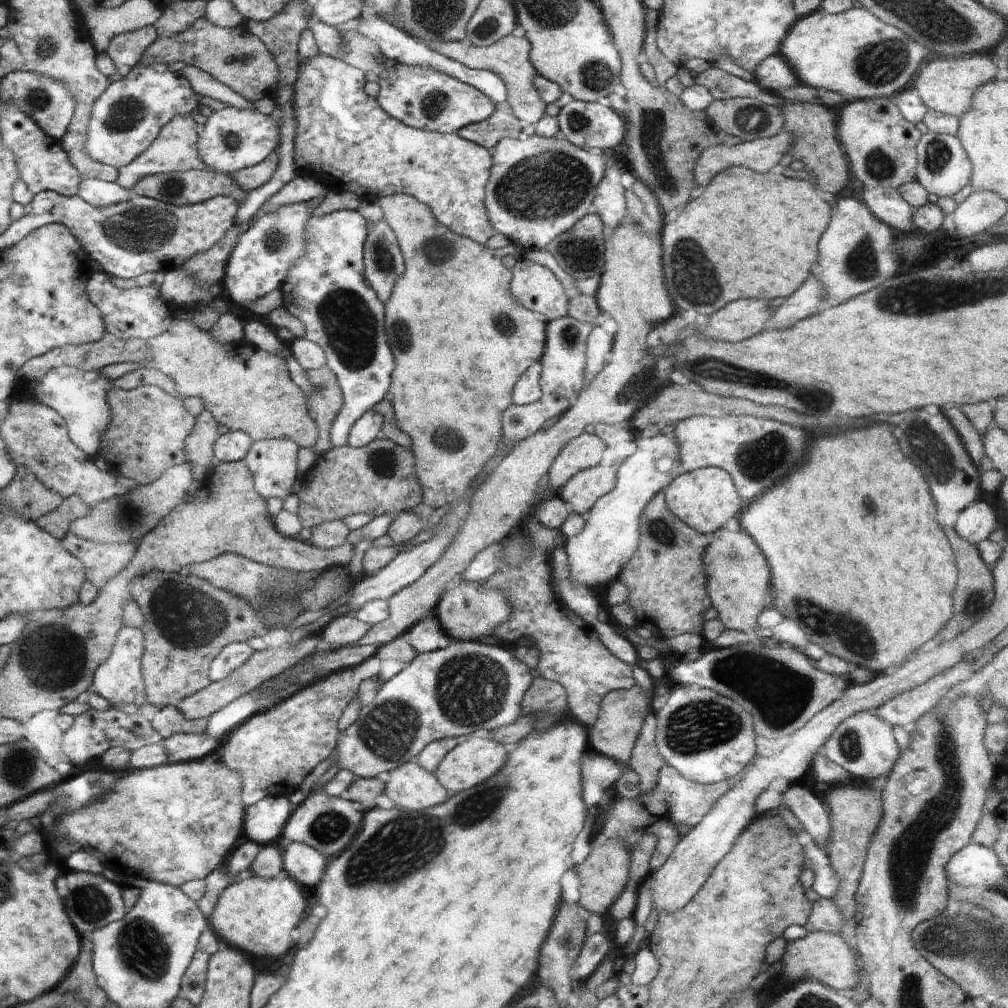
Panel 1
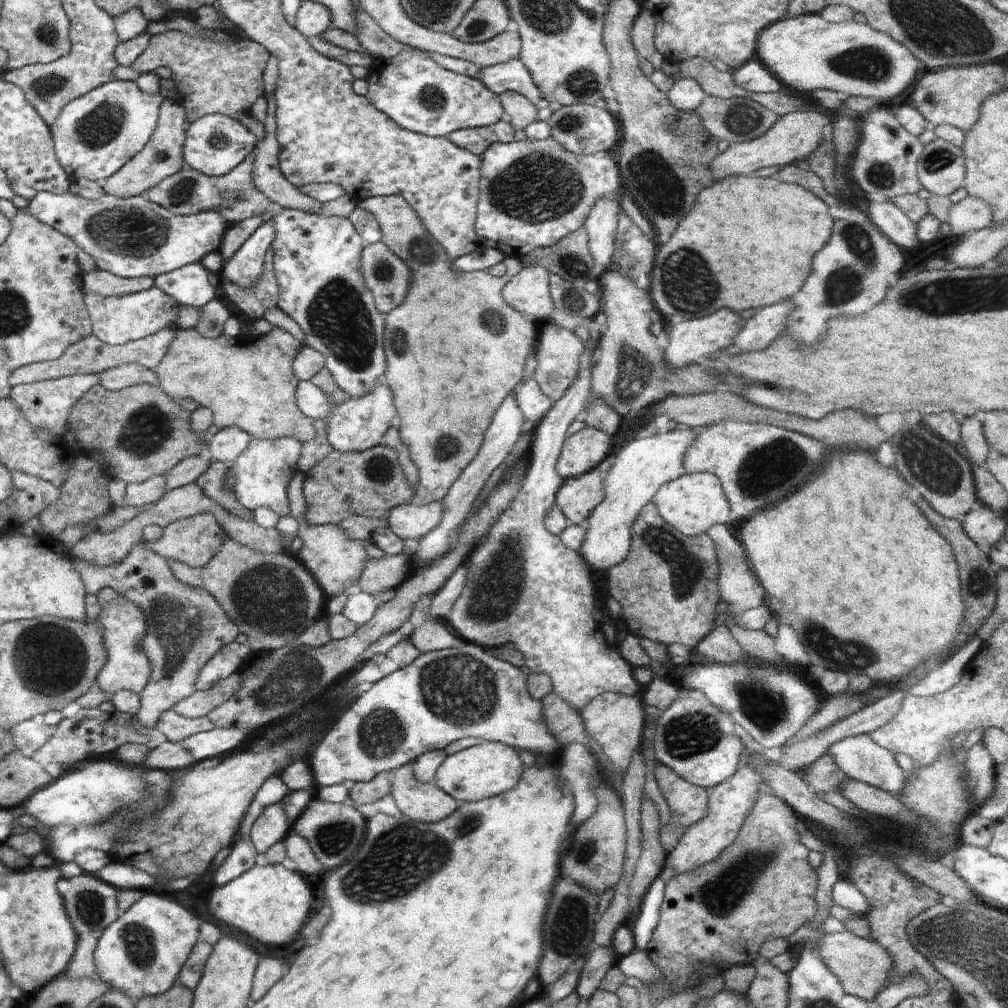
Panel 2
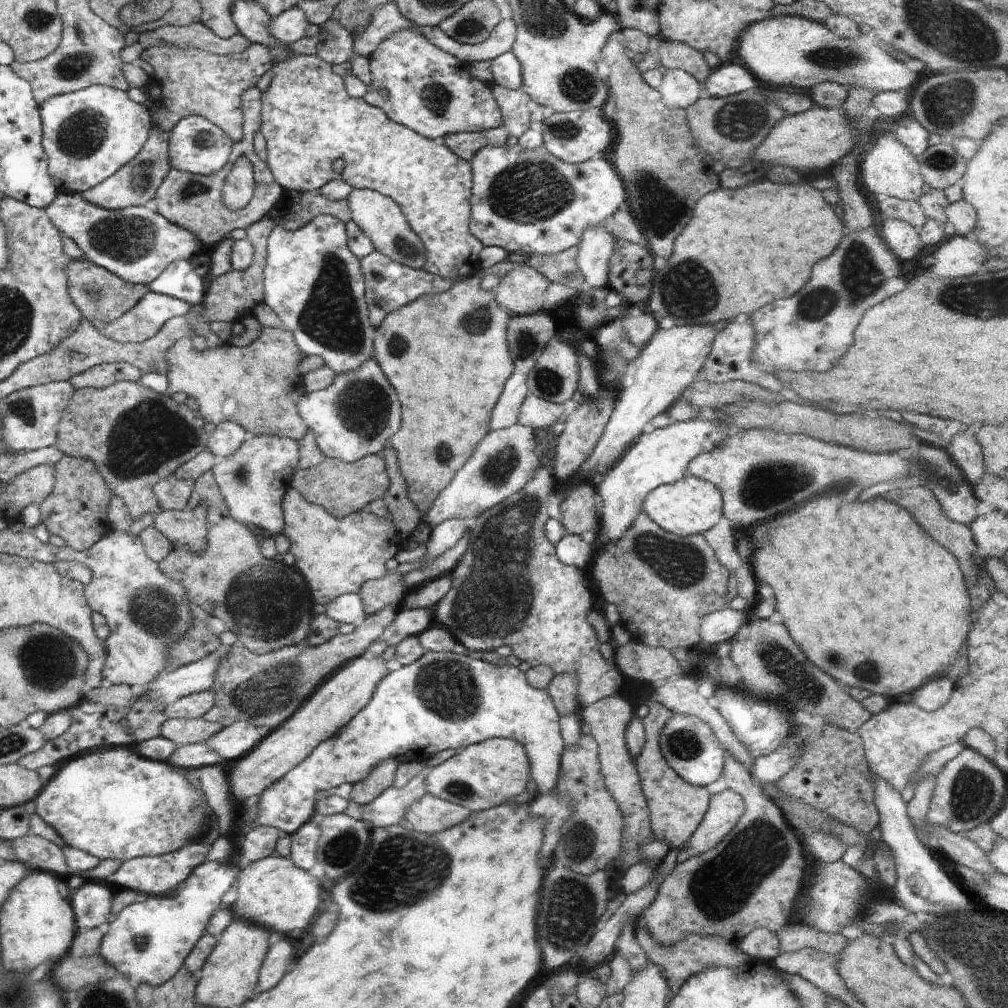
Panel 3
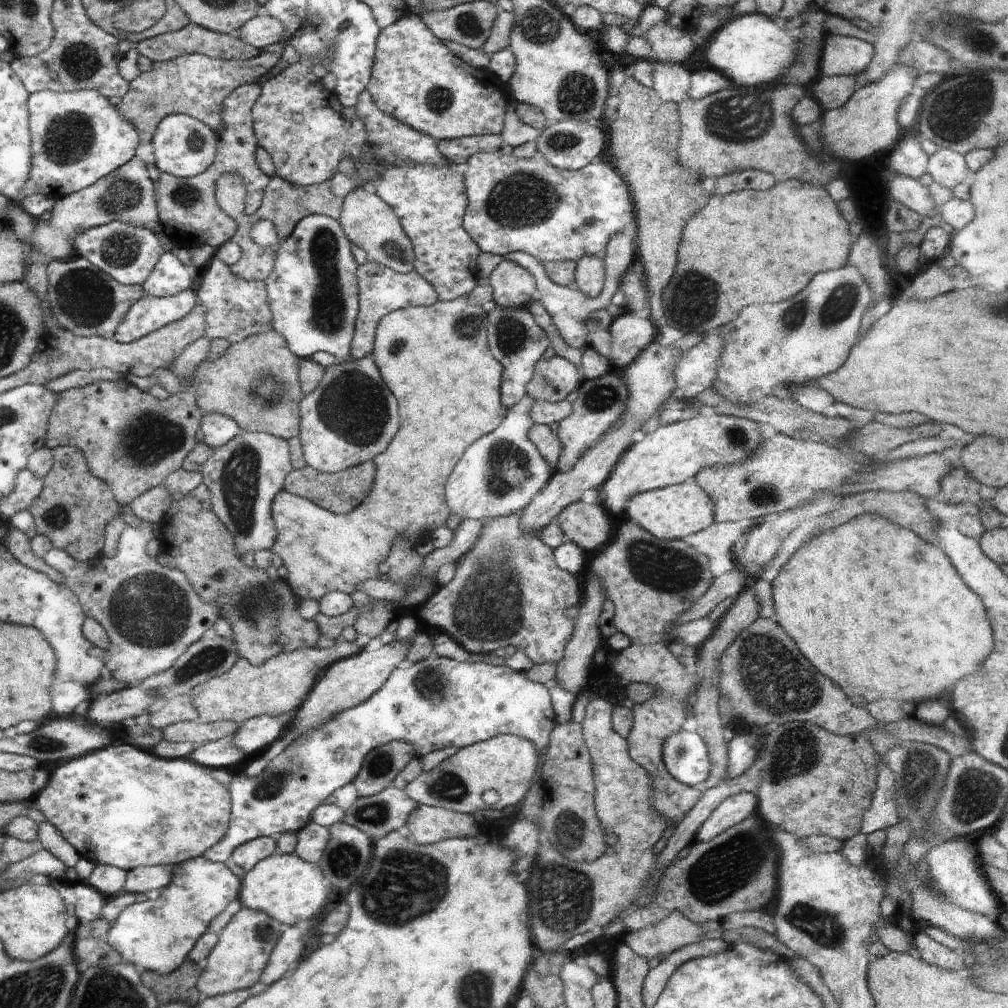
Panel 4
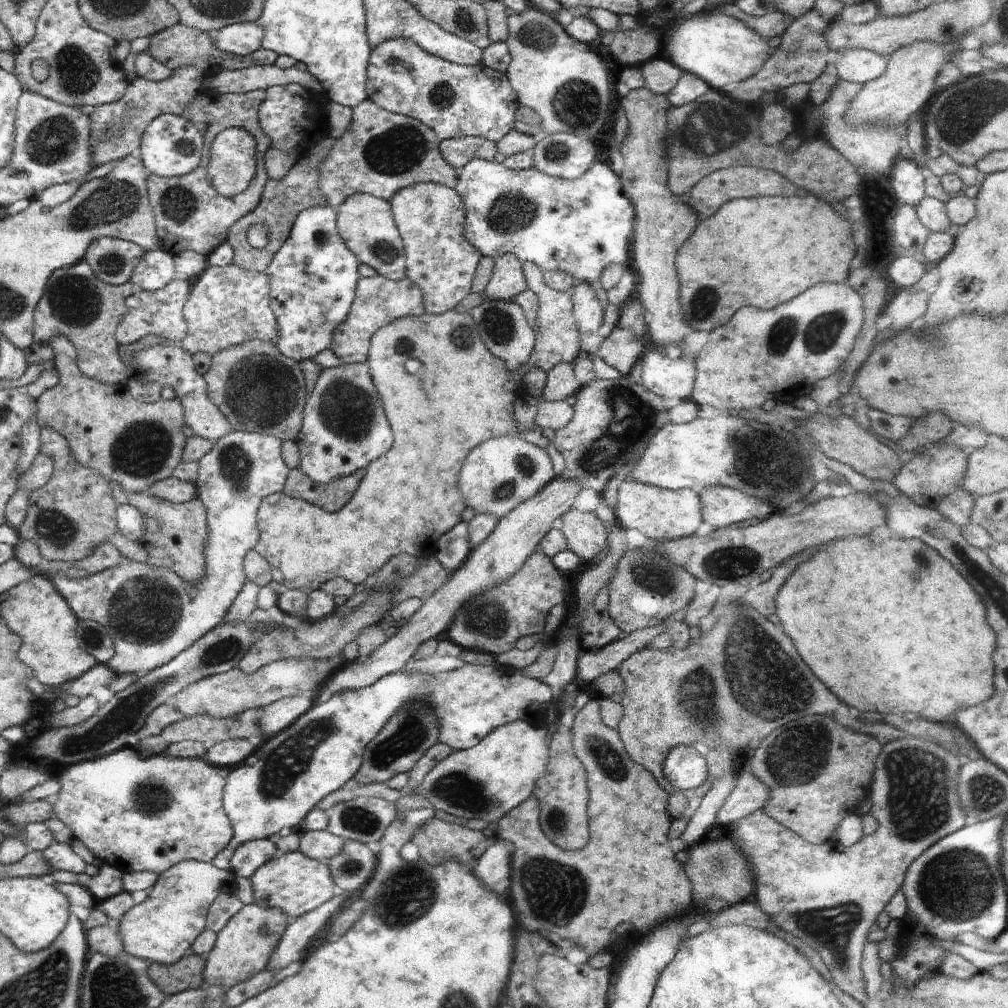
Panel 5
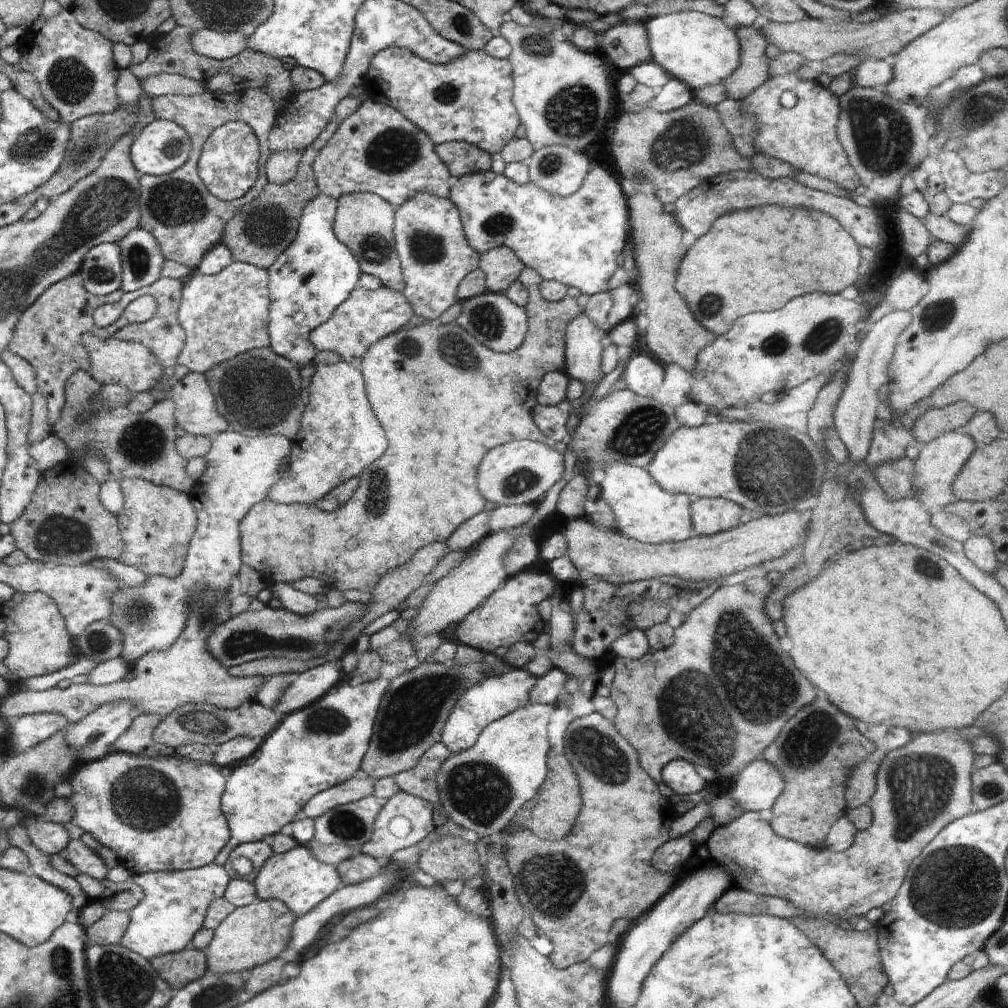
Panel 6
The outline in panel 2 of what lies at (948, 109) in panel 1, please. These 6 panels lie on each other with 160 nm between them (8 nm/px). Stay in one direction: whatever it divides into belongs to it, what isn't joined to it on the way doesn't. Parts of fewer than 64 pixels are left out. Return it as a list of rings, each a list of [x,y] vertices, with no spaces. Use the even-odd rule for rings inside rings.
[[[990,63],[974,66],[960,66],[960,68],[944,68],[944,70],[927,71],[926,75],[918,80],[914,92],[912,92],[913,105],[920,111],[920,114],[926,118],[930,126],[936,125],[952,125],[966,132],[970,130],[970,126],[976,122],[978,114],[980,114],[980,104],[984,102],[984,98],[988,98],[990,94],[996,94],[1004,88],[1006,76],[1004,76],[1004,68],[1002,66],[990,66]]]

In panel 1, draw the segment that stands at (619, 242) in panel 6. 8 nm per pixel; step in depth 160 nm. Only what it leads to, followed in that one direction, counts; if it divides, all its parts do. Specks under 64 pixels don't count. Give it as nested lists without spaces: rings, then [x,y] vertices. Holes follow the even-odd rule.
[[[531,135],[513,139],[503,138],[496,143],[492,152],[493,165],[485,188],[485,207],[494,233],[502,233],[526,250],[544,249],[559,234],[584,218],[592,204],[598,182],[604,176],[606,160],[600,154],[590,154],[568,139],[559,140],[556,137],[542,138]]]

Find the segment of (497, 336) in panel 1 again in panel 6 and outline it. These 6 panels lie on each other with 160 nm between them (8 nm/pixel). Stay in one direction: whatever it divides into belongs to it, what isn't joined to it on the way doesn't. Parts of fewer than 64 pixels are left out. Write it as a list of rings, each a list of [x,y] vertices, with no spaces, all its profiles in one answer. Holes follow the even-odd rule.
[[[348,193],[337,200],[333,229],[336,238],[345,244],[356,257],[362,273],[377,276],[381,284],[388,280],[402,280],[401,262],[396,254],[393,226],[393,206],[374,193]],[[524,267],[519,274],[518,280],[526,287],[529,297],[527,305],[524,307],[528,315],[528,334],[524,337],[523,343],[520,345],[518,350],[512,352],[512,354],[496,354],[492,350],[486,350],[484,346],[480,346],[468,332],[464,332],[460,325],[454,323],[438,323],[424,321],[422,324],[414,325],[413,327],[406,327],[405,329],[397,329],[393,333],[388,333],[381,339],[378,339],[368,350],[362,358],[362,362],[358,364],[360,372],[363,374],[364,382],[366,382],[366,394],[368,394],[368,400],[370,400],[370,406],[374,410],[374,391],[380,391],[380,398],[376,400],[376,408],[378,408],[378,414],[380,418],[384,420],[384,424],[396,424],[392,422],[390,415],[408,416],[408,426],[412,428],[384,428],[386,432],[386,438],[388,438],[388,450],[384,452],[382,458],[378,458],[376,462],[372,462],[364,472],[361,472],[358,476],[360,483],[354,494],[348,499],[348,502],[344,503],[343,507],[340,507],[340,512],[336,514],[330,514],[330,512],[324,512],[324,510],[318,510],[318,507],[302,503],[290,503],[289,505],[273,501],[272,499],[264,499],[262,502],[256,503],[251,506],[251,509],[245,514],[245,517],[240,521],[239,531],[241,534],[241,559],[243,564],[247,564],[257,570],[263,581],[270,587],[278,582],[286,582],[286,584],[292,584],[304,576],[314,576],[314,578],[328,578],[328,582],[332,582],[332,586],[336,586],[338,590],[360,590],[366,596],[369,595],[376,586],[376,583],[385,576],[385,574],[393,568],[402,566],[405,562],[408,562],[409,558],[412,558],[415,552],[418,552],[422,547],[433,542],[444,543],[445,540],[456,530],[465,520],[472,518],[475,514],[478,514],[484,504],[486,503],[483,498],[480,498],[478,490],[476,490],[476,484],[474,484],[474,474],[476,474],[476,466],[480,462],[480,458],[484,456],[484,452],[488,452],[490,448],[494,446],[500,446],[502,442],[510,442],[514,439],[531,440],[536,442],[543,442],[551,447],[552,439],[548,438],[533,421],[531,408],[537,403],[538,387],[541,381],[541,377],[545,374],[551,373],[552,371],[563,371],[565,370],[565,330],[568,323],[578,313],[582,313],[583,308],[578,304],[577,298],[574,298],[574,290],[570,290],[568,294],[562,300],[556,302],[548,302],[542,298],[540,294],[540,285],[542,278],[540,274],[533,268]],[[440,382],[442,382],[442,396],[440,396]],[[380,399],[386,399],[386,406],[380,402]],[[424,406],[424,412],[420,410]],[[422,430],[422,432],[420,432]],[[310,532],[312,532],[312,546],[310,546]]]

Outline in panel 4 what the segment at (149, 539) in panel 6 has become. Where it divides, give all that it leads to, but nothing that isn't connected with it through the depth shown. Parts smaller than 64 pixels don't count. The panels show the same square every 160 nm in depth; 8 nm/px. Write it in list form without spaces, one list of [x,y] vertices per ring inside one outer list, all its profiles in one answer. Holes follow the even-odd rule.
[[[200,483],[179,501],[172,501],[160,522],[163,543],[157,559],[162,566],[181,570],[204,602],[221,608],[221,616],[232,625],[239,656],[260,666],[278,653],[314,647],[319,639],[316,621],[300,615],[296,596],[286,580],[271,579],[268,572],[250,568],[236,550],[235,540],[211,509],[211,492]]]

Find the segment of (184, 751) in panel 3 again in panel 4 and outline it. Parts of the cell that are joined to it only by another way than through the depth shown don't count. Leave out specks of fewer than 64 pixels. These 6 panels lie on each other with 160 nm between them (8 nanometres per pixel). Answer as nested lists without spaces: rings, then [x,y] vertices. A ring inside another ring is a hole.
[[[224,737],[206,745],[196,746],[189,756],[190,760],[208,769],[227,769],[246,758],[241,750],[233,745],[233,738]]]

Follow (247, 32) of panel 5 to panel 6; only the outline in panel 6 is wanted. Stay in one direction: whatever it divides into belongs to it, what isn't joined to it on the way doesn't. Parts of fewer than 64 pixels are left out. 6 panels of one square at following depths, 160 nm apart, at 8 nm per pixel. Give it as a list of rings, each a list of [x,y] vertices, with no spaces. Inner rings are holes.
[[[200,29],[191,38],[193,49],[211,59],[226,60],[248,48],[242,33]]]

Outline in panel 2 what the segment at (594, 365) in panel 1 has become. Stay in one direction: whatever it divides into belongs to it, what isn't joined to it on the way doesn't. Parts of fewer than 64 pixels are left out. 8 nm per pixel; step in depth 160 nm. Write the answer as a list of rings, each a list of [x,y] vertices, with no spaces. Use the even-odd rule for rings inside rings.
[[[594,327],[592,329],[592,332],[589,332],[589,339],[590,342],[588,344],[585,345],[585,349],[583,350],[583,353],[581,354],[580,357],[580,370],[578,373],[578,376],[576,377],[576,380],[574,380],[574,382],[570,385],[570,388],[566,389],[566,392],[564,393],[564,396],[560,399],[557,400],[554,404],[552,404],[552,406],[548,409],[548,412],[541,418],[538,426],[536,426],[536,428],[533,430],[534,431],[534,440],[533,440],[533,444],[532,446],[530,446],[530,448],[528,449],[527,454],[530,456],[530,460],[528,460],[528,468],[527,468],[527,473],[525,474],[525,479],[523,480],[523,483],[521,484],[521,487],[519,488],[519,493],[516,494],[516,496],[514,497],[514,500],[511,502],[511,505],[506,509],[503,510],[502,513],[500,513],[500,516],[498,517],[498,520],[491,526],[491,529],[488,531],[488,534],[485,535],[485,537],[483,539],[481,539],[481,541],[479,542],[479,544],[477,545],[477,547],[475,548],[474,552],[472,552],[470,554],[470,556],[468,556],[468,560],[467,562],[469,562],[469,571],[468,571],[468,578],[466,579],[466,584],[464,585],[464,588],[462,589],[462,592],[460,593],[460,596],[456,599],[456,602],[454,603],[454,606],[452,606],[452,608],[450,609],[449,614],[446,616],[446,619],[449,621],[449,623],[454,626],[454,628],[458,631],[459,636],[462,636],[462,639],[464,640],[464,642],[482,642],[482,644],[486,644],[486,642],[492,642],[492,644],[494,644],[494,646],[488,646],[488,648],[491,647],[498,647],[500,646],[500,644],[506,644],[506,642],[513,642],[514,646],[516,649],[518,649],[518,652],[522,653],[522,656],[524,656],[525,660],[526,660],[526,664],[529,665],[534,672],[538,673],[538,672],[542,672],[542,673],[546,673],[548,676],[550,676],[551,681],[553,682],[553,690],[552,692],[559,694],[571,707],[574,707],[578,712],[582,712],[583,708],[588,704],[588,702],[590,702],[595,696],[598,696],[599,694],[602,694],[603,692],[606,691],[612,691],[613,693],[620,693],[623,695],[628,695],[628,696],[634,696],[634,695],[638,695],[640,693],[640,684],[639,682],[634,679],[634,675],[633,675],[633,670],[634,668],[632,666],[630,666],[630,664],[628,664],[624,658],[622,658],[622,655],[618,652],[618,650],[615,649],[615,647],[612,647],[608,644],[608,642],[606,641],[606,639],[604,638],[604,634],[601,633],[601,624],[597,623],[596,621],[594,621],[594,618],[592,618],[592,612],[594,612],[594,590],[593,590],[593,585],[591,583],[591,579],[590,579],[590,570],[588,570],[588,566],[585,564],[583,558],[581,557],[581,555],[576,552],[575,550],[572,550],[571,548],[568,548],[563,542],[562,539],[559,537],[559,535],[553,535],[552,533],[549,533],[546,530],[546,527],[544,526],[544,517],[546,516],[546,513],[548,512],[548,510],[550,510],[550,508],[552,508],[555,505],[555,500],[556,500],[556,495],[558,492],[558,489],[560,488],[560,485],[563,483],[564,479],[558,474],[558,471],[556,470],[556,463],[558,460],[558,457],[560,456],[561,453],[561,448],[563,447],[564,441],[565,439],[568,437],[567,431],[568,431],[568,426],[570,426],[570,424],[572,424],[574,422],[574,420],[577,420],[578,418],[581,418],[584,414],[584,410],[586,410],[586,408],[591,404],[591,372],[593,369],[593,366],[595,364],[595,362],[592,362],[596,360],[597,356],[600,356],[600,354],[598,354],[598,348],[597,348],[597,344],[598,344],[598,340],[601,336],[601,330],[598,327]]]

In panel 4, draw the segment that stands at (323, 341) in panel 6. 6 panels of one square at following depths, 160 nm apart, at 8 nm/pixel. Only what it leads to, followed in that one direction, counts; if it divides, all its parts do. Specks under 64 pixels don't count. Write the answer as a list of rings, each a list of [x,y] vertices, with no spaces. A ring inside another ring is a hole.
[[[368,261],[357,267],[359,311],[355,320],[355,333],[351,342],[351,356],[361,359],[373,352],[378,321],[388,313],[409,306],[428,306],[439,300],[434,287],[418,272],[397,273],[376,261]]]

